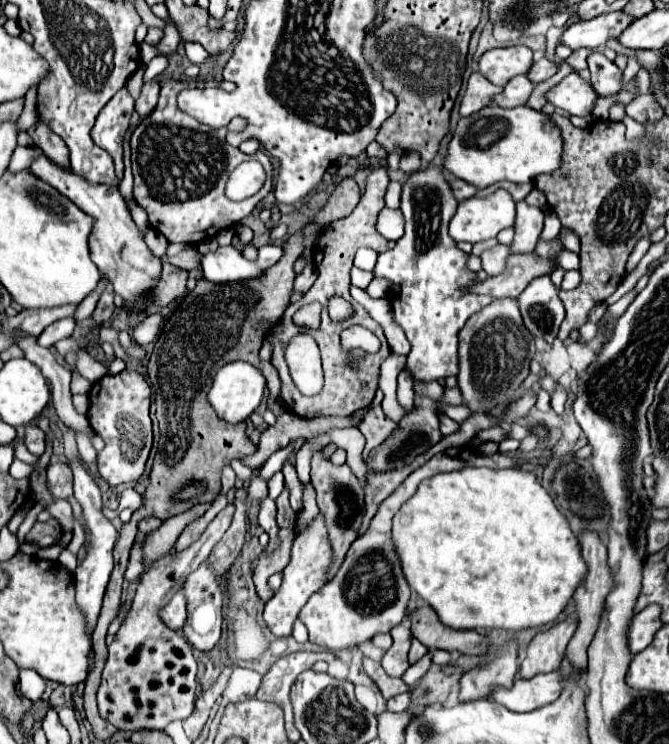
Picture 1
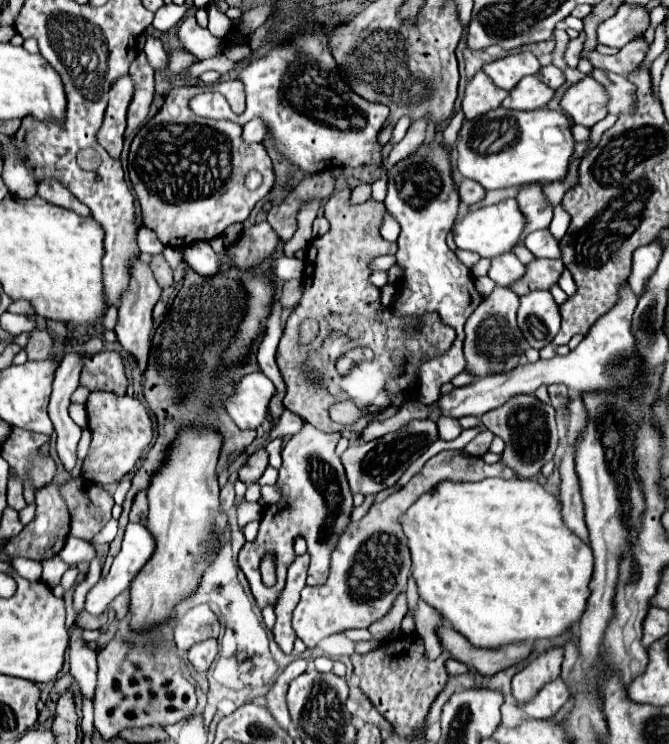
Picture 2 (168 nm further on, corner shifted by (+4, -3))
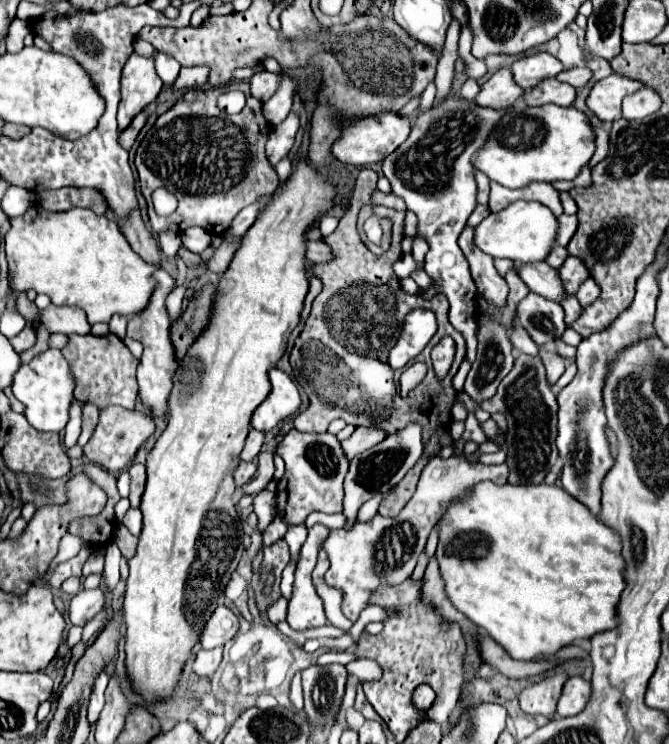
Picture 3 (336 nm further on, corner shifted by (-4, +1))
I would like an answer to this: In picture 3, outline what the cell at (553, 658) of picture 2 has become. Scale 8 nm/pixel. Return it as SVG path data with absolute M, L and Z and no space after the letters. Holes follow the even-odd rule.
M556 669L554 673L550 673L540 683L526 687L520 695L522 711L532 715L532 717L544 715L544 717L552 719L556 715L556 703L560 699L560 693L562 693L566 679L568 679L566 673L562 669Z

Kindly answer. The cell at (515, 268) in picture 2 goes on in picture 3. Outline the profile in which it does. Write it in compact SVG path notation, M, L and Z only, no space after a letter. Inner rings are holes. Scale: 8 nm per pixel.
M540 261L540 263L528 263L528 265L518 265L518 273L522 277L522 281L538 295L562 303L566 299L566 291L564 285L560 281L560 275L556 269L552 269L548 263Z

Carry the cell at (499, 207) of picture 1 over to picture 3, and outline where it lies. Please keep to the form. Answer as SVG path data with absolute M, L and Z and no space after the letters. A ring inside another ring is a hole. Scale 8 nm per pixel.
M516 201L504 211L490 213L476 227L476 245L492 257L506 257L520 263L532 263L544 261L548 257L550 249L556 243L556 233L558 233L558 219L548 207L532 201Z

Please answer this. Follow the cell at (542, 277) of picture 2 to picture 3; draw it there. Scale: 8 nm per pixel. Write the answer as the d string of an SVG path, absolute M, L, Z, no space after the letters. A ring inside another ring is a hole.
M568 257L566 263L564 263L562 269L560 269L560 277L562 277L562 281L564 281L566 291L572 293L572 295L576 295L578 287L590 277L590 273L588 273L588 267L586 267L580 259Z

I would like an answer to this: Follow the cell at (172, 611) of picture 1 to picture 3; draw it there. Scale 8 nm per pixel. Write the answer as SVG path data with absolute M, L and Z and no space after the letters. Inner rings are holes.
M218 605L204 627L204 633L200 637L200 645L204 649L224 647L236 633L238 633L238 617L228 607Z

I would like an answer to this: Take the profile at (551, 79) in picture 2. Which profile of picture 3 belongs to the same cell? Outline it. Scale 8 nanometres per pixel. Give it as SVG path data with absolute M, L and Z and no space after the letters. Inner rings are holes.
M582 65L582 67L572 67L572 69L566 69L566 71L558 73L556 79L580 89L580 87L584 87L590 81L590 77L592 77L592 71Z

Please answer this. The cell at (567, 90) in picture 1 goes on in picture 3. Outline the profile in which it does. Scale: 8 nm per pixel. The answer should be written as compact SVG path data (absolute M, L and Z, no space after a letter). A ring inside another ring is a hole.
M612 73L610 77L598 81L592 87L586 103L598 115L598 119L616 121L616 119L620 119L622 99L626 95L632 95L632 93L640 91L642 87L644 87L644 83L640 83L640 81L632 81L628 77Z

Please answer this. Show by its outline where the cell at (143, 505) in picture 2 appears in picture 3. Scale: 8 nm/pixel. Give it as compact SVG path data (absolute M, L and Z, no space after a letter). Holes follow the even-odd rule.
M132 463L128 467L130 473L130 505L138 507L140 505L140 497L144 493L144 485L146 485L146 467L142 463Z

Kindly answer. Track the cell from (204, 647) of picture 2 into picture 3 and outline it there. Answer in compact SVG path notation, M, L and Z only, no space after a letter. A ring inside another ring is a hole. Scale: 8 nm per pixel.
M220 647L218 649L210 649L210 651L200 649L198 655L196 655L196 661L192 665L192 671L196 675L200 675L200 677L212 677L216 673L220 661L222 661L222 649Z

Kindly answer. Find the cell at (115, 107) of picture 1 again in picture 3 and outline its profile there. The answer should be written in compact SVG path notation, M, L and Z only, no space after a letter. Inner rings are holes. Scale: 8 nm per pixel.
M132 53L122 71L122 101L118 107L118 129L126 129L130 121L150 105L162 89L162 81L154 69L154 55L144 57Z

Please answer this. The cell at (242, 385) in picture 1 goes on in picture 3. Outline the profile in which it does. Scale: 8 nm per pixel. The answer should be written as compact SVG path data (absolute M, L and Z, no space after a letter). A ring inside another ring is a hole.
M276 367L270 369L270 383L272 383L270 395L252 415L252 427L258 431L274 429L280 421L294 415L300 407L300 393L284 371Z

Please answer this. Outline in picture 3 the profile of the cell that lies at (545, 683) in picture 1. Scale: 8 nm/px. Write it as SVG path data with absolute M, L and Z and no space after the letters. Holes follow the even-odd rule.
M570 677L558 701L558 715L572 717L580 713L584 705L590 701L590 695L592 695L592 685L588 681L584 681L582 677Z

